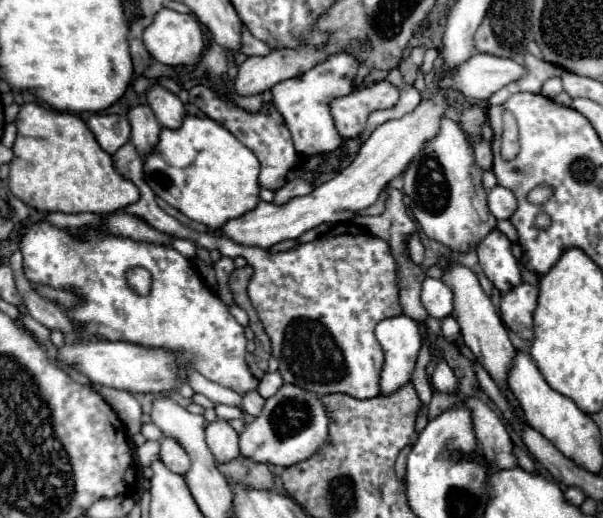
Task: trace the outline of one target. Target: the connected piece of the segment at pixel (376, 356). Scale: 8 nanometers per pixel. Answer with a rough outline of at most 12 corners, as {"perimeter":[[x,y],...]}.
{"perimeter":[[140,190],[120,210],[254,268],[248,296],[284,384],[380,394],[374,326],[402,314],[386,240],[344,222],[288,252],[242,248]]}

